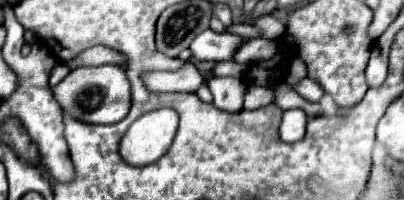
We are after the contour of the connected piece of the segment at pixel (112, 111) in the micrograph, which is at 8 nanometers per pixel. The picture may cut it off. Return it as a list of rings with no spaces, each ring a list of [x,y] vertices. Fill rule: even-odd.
[[[119,65],[72,69],[67,77],[51,90],[60,107],[67,109],[75,119],[83,123],[119,123],[129,113],[129,81],[125,77],[125,69],[121,69]]]

